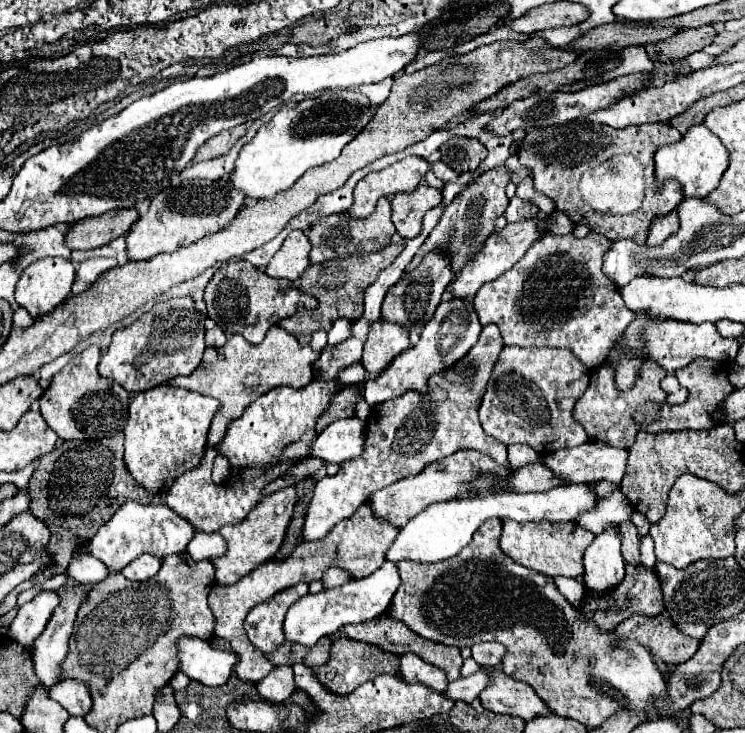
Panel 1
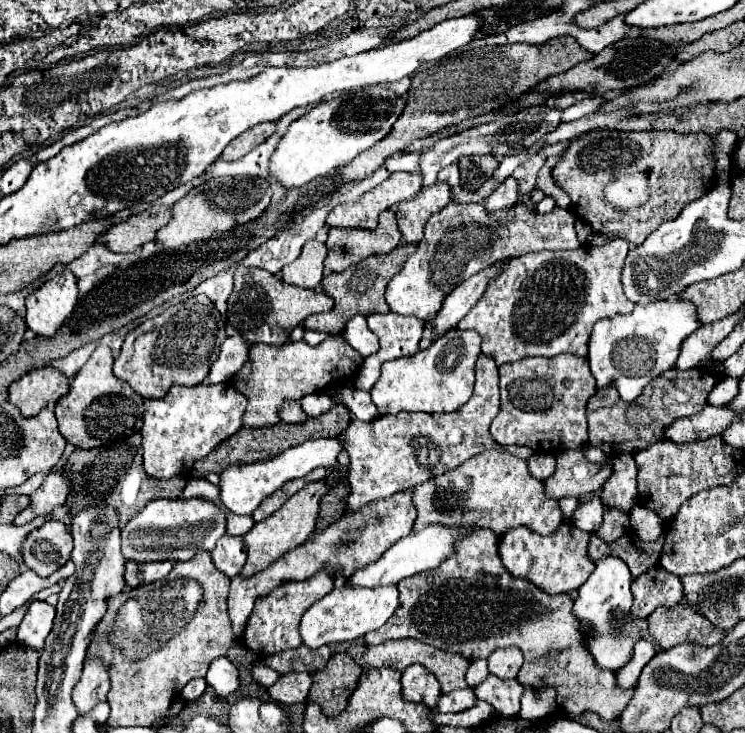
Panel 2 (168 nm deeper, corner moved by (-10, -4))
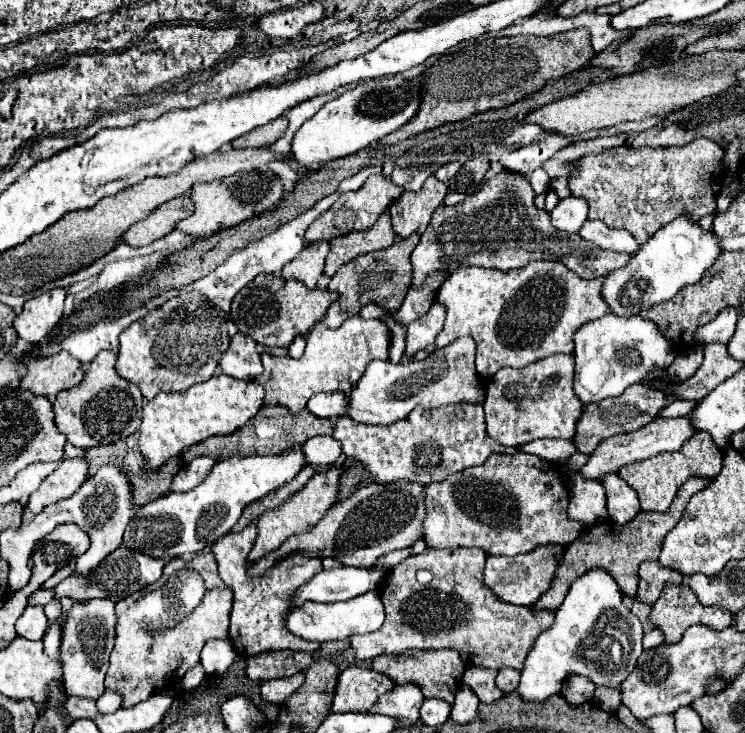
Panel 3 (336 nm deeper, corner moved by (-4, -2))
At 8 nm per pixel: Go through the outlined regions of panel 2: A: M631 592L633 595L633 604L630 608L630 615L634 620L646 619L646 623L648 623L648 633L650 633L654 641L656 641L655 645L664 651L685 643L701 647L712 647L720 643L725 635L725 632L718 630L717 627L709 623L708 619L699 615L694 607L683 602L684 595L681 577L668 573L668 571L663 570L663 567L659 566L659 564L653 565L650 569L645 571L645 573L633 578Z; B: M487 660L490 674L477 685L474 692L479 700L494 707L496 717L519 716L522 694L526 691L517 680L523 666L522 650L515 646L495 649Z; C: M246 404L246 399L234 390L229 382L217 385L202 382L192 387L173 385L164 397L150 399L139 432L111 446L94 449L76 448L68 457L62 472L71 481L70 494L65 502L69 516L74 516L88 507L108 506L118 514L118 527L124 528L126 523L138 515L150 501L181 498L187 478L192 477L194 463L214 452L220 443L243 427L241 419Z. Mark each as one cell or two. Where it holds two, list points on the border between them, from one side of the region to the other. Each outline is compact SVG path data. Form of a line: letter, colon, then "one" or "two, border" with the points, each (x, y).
A: two, border (682, 602), (673, 606), (658, 606), (645, 618)
B: two, border (490, 674), (495, 674), (501, 678), (516, 678)
C: two, border (139, 431), (143, 469), (151, 477), (155, 478), (169, 478), (178, 474), (186, 478)

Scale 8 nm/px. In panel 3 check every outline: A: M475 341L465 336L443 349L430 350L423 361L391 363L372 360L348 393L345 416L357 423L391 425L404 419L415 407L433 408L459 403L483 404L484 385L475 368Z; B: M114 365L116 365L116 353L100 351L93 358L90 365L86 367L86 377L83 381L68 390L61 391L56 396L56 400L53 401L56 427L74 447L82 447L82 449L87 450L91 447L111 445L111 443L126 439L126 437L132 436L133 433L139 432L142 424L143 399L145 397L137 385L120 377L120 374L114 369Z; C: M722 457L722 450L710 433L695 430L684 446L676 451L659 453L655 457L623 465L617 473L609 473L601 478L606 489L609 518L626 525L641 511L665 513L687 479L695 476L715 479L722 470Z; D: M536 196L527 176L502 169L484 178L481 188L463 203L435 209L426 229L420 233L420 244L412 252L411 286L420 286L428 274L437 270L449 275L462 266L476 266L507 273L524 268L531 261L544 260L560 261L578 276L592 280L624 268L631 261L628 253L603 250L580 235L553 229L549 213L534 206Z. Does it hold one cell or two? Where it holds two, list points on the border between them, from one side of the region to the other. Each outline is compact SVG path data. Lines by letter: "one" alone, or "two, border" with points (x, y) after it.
A: one
B: one
C: two, border (616, 474), (635, 490), (640, 507), (643, 510)
D: one

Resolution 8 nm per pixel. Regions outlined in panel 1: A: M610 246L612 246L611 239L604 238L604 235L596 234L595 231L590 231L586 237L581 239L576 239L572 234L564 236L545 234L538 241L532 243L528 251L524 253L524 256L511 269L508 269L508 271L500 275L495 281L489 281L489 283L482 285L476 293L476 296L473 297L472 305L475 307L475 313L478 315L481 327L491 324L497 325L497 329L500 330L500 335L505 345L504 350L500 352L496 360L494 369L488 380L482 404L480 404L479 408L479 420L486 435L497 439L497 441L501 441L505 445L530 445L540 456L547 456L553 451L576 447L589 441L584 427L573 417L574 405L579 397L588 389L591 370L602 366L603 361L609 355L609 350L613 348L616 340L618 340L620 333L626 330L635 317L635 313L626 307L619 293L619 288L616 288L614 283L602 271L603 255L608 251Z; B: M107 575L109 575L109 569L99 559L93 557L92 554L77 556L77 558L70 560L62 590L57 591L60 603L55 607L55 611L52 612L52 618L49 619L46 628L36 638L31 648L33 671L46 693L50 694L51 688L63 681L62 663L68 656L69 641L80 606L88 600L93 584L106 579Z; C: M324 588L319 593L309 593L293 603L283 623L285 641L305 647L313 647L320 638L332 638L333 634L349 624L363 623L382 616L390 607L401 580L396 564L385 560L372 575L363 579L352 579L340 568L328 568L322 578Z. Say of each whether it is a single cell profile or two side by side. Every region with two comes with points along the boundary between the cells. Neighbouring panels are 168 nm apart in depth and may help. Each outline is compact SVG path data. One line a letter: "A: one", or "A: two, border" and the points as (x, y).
A: two, border (505, 347), (517, 345), (523, 347), (548, 346), (567, 348), (590, 370)
B: two, border (68, 572), (75, 581), (83, 585), (92, 586)
C: two, border (351, 579), (342, 584), (323, 589)

